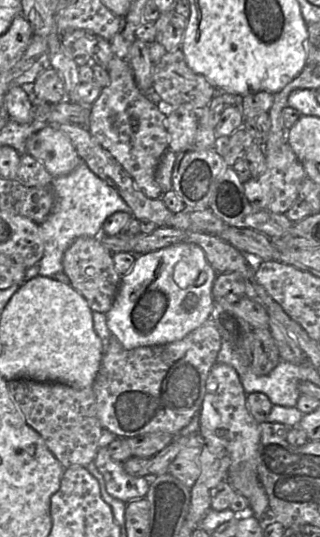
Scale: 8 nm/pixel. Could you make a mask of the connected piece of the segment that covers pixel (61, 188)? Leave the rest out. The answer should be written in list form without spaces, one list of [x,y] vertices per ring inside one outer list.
[[[85,162],[68,175],[53,178],[54,206],[47,219],[39,225],[44,253],[39,261],[38,276],[49,277],[63,272],[63,255],[79,237],[100,237],[106,219],[119,211],[132,214],[131,208],[117,191],[95,175]]]

